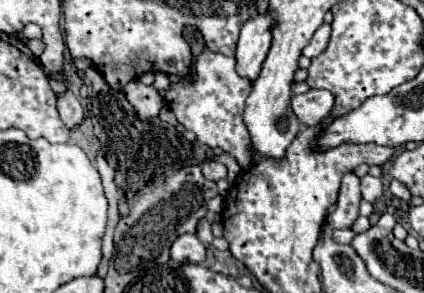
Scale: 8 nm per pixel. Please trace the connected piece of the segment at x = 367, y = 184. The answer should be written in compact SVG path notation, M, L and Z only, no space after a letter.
M371 175L361 177L361 195L363 195L365 201L373 203L375 199L381 197L381 193L383 193L383 183L381 183L381 179L371 177Z

